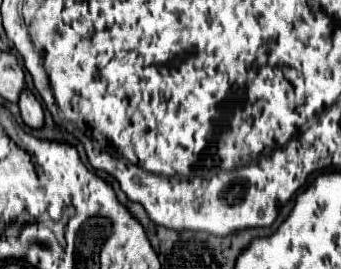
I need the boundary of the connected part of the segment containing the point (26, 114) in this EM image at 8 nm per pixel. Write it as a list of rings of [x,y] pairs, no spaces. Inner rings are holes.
[[[27,89],[21,91],[19,95],[19,109],[21,109],[21,117],[29,127],[41,127],[43,125],[43,109],[39,105],[39,101],[35,99],[35,95]]]

